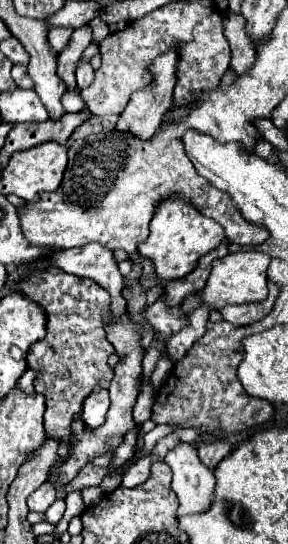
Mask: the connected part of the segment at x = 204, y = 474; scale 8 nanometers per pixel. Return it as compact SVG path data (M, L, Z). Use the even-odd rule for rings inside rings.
M180 441L172 451L168 451L168 455L164 457L164 461L170 465L174 477L172 477L172 489L180 499L180 509L176 513L176 517L182 515L190 515L190 513L202 513L212 505L212 491L214 491L214 473L210 471L210 467L206 467L200 457L198 457L198 447L186 441Z

